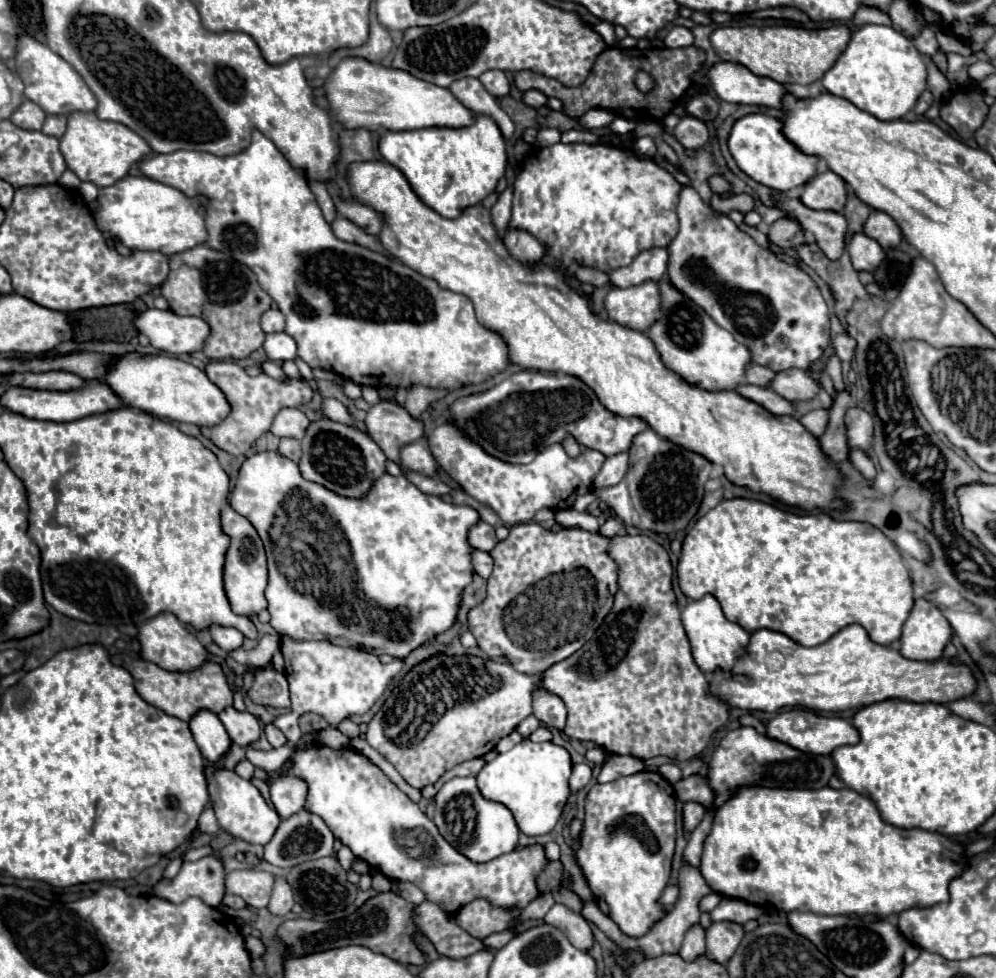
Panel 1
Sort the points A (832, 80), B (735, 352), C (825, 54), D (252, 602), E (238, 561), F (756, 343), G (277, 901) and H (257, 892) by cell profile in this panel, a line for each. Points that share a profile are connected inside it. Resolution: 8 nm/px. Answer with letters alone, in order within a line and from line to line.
A
B
C
D E
F
G
H

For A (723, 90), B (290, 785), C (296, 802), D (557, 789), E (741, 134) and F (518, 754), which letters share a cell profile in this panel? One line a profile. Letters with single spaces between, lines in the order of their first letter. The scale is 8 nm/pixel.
A
B C
D F
E

